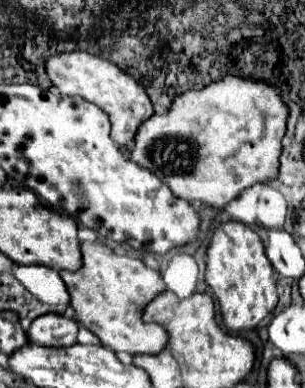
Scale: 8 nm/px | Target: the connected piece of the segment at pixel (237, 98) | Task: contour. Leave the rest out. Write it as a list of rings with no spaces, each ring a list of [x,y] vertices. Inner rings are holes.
[[[227,75],[199,91],[185,91],[175,97],[169,111],[153,115],[141,123],[135,135],[135,147],[131,159],[151,169],[161,181],[165,181],[177,197],[189,201],[207,201],[213,207],[223,209],[243,189],[253,183],[267,183],[277,177],[281,137],[287,131],[289,107],[281,97],[281,89],[267,83],[239,75]]]

